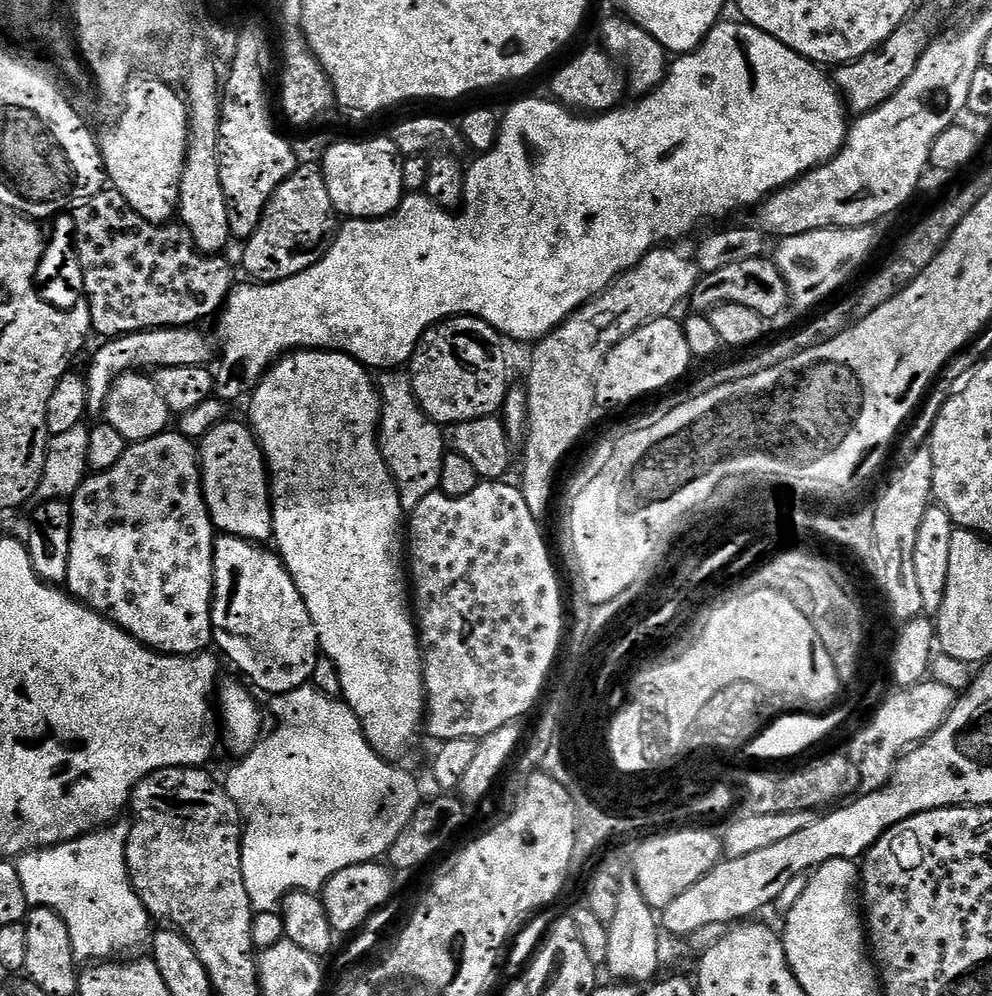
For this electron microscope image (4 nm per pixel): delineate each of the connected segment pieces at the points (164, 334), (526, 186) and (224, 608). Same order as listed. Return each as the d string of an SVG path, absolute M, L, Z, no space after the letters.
M196 326L187 328L155 328L142 330L125 336L114 336L103 341L104 344L92 356L92 365L86 371L88 382L88 411L103 413L108 404L108 395L119 376L127 376L137 370L158 368L177 368L178 366L208 366L212 360L212 344L208 336Z
M739 23L717 24L693 52L677 55L665 72L664 81L653 92L641 95L637 104L625 103L610 112L593 116L577 114L552 98L520 100L517 104L510 105L508 113L503 113L500 121L500 137L496 139L496 146L489 152L477 155L476 161L467 165L464 202L459 210L451 212L447 208L440 208L424 194L405 195L391 214L382 216L379 220L345 219L339 225L331 250L317 264L310 266L310 270L302 270L302 274L294 278L286 278L273 284L247 282L248 284L241 283L233 287L218 316L220 340L224 343L224 360L232 364L233 386L251 389L264 379L268 369L277 360L297 350L344 352L369 370L396 370L411 361L424 331L453 316L479 316L500 333L501 337L539 342L544 336L549 336L563 320L573 316L581 306L588 304L596 296L601 296L623 272L629 272L634 266L638 266L638 262L642 262L642 258L646 258L653 248L690 235L699 224L704 224L707 220L724 220L731 212L740 212L743 208L755 209L757 204L761 204L773 192L793 184L799 176L833 160L848 137L850 120L844 117L846 105L829 73L827 76L824 73L827 71L821 65L790 50L790 46L778 42L778 38L758 30L753 24Z
M220 534L216 537L216 545L214 546L214 594L212 595L212 644L215 647L220 647L224 651L223 659L233 664L238 671L239 675L243 677L245 681L253 689L268 692L269 697L281 696L286 694L290 690L302 687L303 684L311 681L314 674L314 666L317 660L321 659L322 653L320 651L320 639L318 638L318 630L314 630L314 622L310 618L310 610L306 610L306 602L302 598L302 594L298 594L298 586L294 582L294 578L284 567L283 560L275 551L269 550L267 547L261 546L259 543L251 540L244 540L240 536L230 536L227 534Z

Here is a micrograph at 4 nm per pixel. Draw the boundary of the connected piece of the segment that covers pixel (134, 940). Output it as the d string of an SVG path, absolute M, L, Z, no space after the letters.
M109 823L84 833L76 840L67 840L52 848L26 852L15 861L18 878L22 878L22 890L26 890L29 905L54 910L64 919L70 930L70 942L76 952L76 959L80 962L108 962L128 954L123 952L131 948L140 948L143 944L145 947L146 944L146 936L144 940L140 933L142 905L132 888L132 880L128 877L128 860L124 857L130 828L127 823L120 823Z

